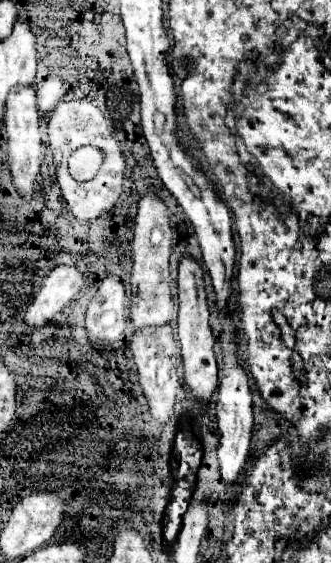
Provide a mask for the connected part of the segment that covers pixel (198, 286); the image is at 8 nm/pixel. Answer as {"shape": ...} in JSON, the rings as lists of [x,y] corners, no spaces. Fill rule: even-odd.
{"shape":[[[185,255],[179,263],[177,287],[179,287],[179,341],[181,341],[181,355],[185,365],[185,383],[195,395],[203,399],[201,405],[207,405],[207,399],[217,389],[219,369],[213,351],[215,339],[209,327],[209,307],[207,307],[205,283],[203,283],[203,269],[191,255]]]}

